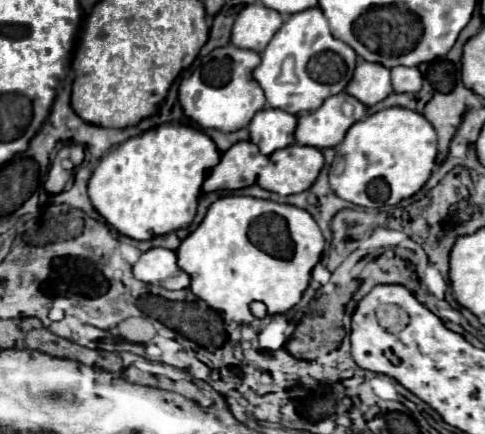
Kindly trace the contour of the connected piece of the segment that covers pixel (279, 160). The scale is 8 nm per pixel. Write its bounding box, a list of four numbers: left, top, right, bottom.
[257,143,323,195]

